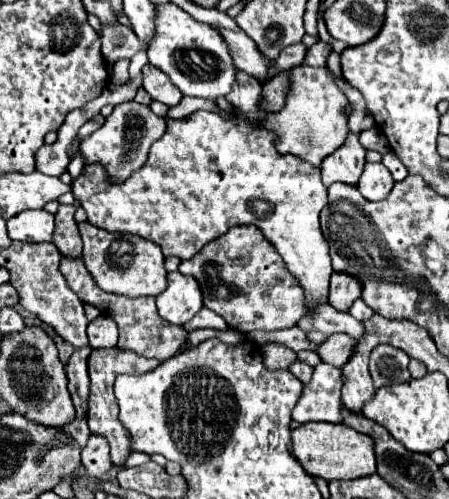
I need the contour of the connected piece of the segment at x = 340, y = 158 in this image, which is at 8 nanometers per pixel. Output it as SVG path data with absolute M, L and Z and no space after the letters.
M348 134L344 146L326 156L320 164L322 180L326 186L332 182L356 184L366 164L366 148L360 144L358 134Z

